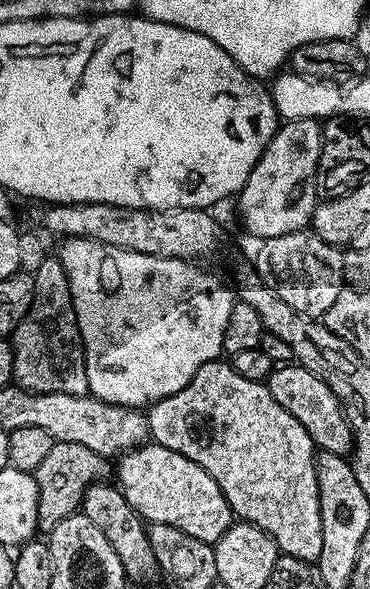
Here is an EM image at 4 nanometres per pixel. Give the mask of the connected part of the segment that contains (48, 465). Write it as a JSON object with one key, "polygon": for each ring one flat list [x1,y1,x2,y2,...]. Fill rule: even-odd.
{"polygon":[[54,441,50,453,39,463,37,486,39,487,39,511,37,512,38,530,48,531,57,526,57,522,67,519,78,512,85,492,93,485,104,482,111,473,110,458,91,451,91,447,83,447,83,443,67,443]]}

